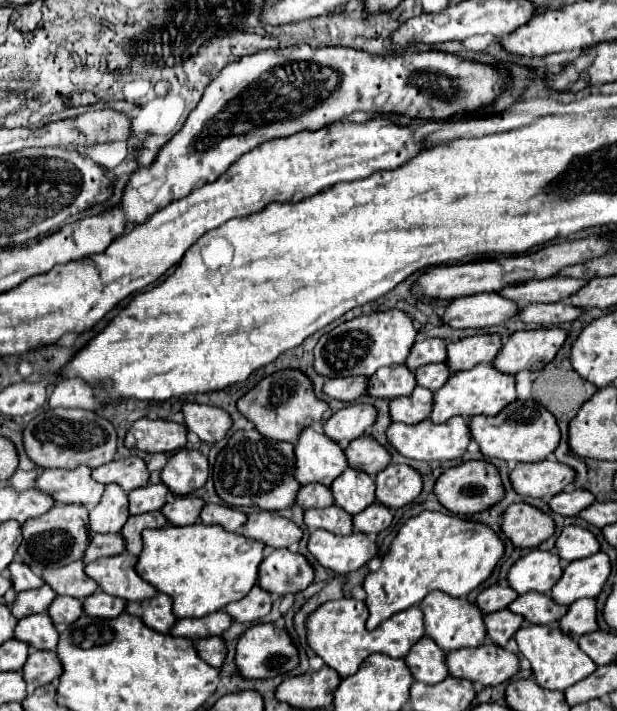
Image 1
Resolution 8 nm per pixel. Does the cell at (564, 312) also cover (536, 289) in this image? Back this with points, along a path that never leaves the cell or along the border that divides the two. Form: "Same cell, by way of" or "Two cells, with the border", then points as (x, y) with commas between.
Two cells, with the border (519, 306), (523, 307), (534, 303), (557, 303), (560, 301), (569, 300)

